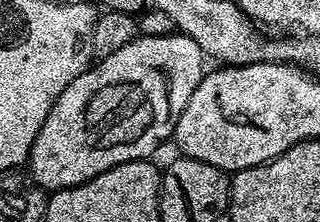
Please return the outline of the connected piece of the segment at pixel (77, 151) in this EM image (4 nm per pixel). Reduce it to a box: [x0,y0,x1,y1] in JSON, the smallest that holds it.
[29,32,205,192]

